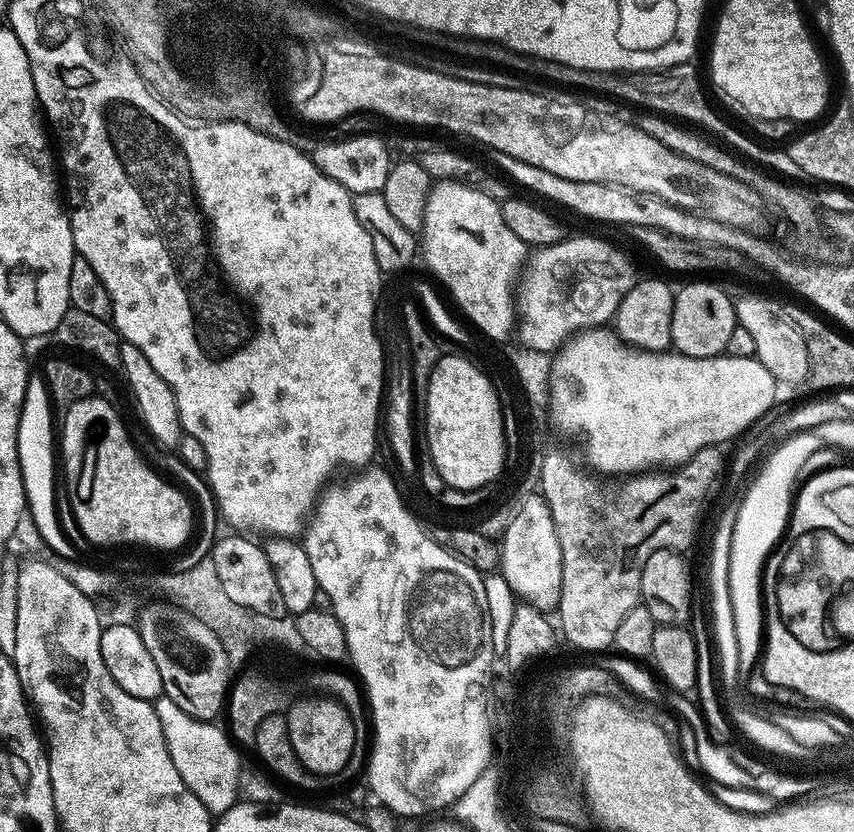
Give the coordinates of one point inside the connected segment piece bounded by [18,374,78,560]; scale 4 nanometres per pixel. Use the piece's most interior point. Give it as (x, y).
(36, 440)

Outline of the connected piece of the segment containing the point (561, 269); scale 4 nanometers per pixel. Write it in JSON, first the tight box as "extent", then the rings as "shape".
{"extent":[518,236,634,354],"shape":[[[571,236],[548,247],[537,247],[530,256],[532,272],[526,272],[522,278],[524,297],[519,297],[518,308],[522,313],[522,328],[524,324],[524,344],[547,354],[563,348],[577,332],[607,325],[615,317],[622,298],[634,283],[631,262],[614,245],[596,236]]]}

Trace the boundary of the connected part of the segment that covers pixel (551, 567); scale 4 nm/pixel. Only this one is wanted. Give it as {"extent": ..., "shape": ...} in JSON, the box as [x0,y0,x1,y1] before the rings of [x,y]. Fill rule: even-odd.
{"extent":[499,499,562,614],"shape":[[[541,499],[519,501],[518,509],[504,532],[504,544],[499,545],[499,571],[506,582],[521,599],[535,605],[541,612],[548,614],[559,609],[562,594],[562,546],[558,546],[558,534],[554,530],[554,518],[550,514],[550,506]]]}

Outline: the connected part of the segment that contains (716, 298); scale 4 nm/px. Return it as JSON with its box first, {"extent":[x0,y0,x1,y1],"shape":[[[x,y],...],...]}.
{"extent":[672,278,737,358],"shape":[[[696,278],[693,284],[684,284],[674,292],[672,311],[672,348],[681,356],[706,358],[718,356],[725,351],[727,342],[737,326],[736,306],[733,297],[728,297],[716,284],[707,284],[707,279]]]}

